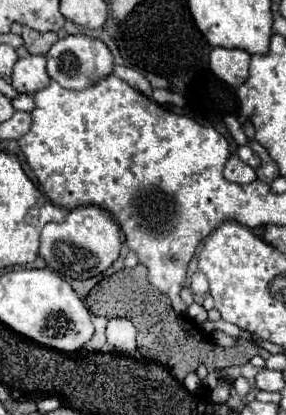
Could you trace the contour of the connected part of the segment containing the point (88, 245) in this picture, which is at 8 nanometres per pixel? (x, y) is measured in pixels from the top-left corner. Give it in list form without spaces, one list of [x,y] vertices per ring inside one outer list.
[[[81,206],[67,214],[65,222],[49,222],[41,230],[41,248],[39,256],[61,276],[65,278],[93,278],[105,272],[119,256],[121,250],[121,232],[117,222],[109,212],[97,206]]]

